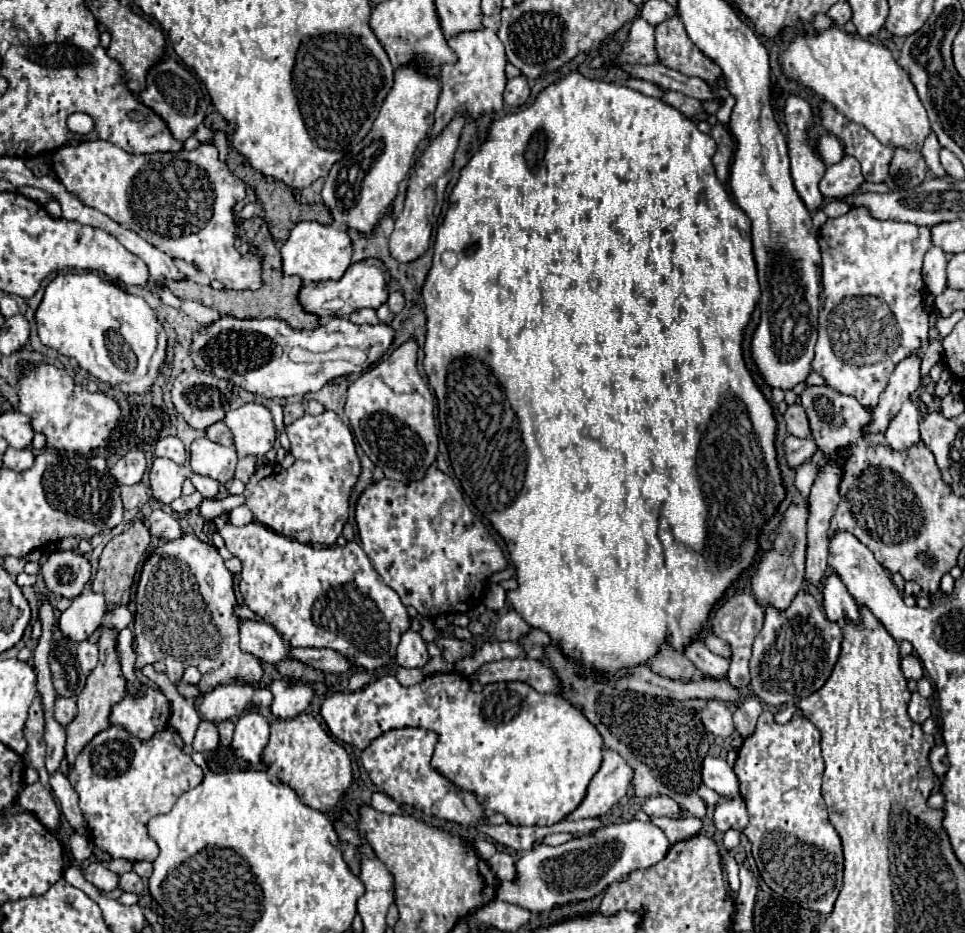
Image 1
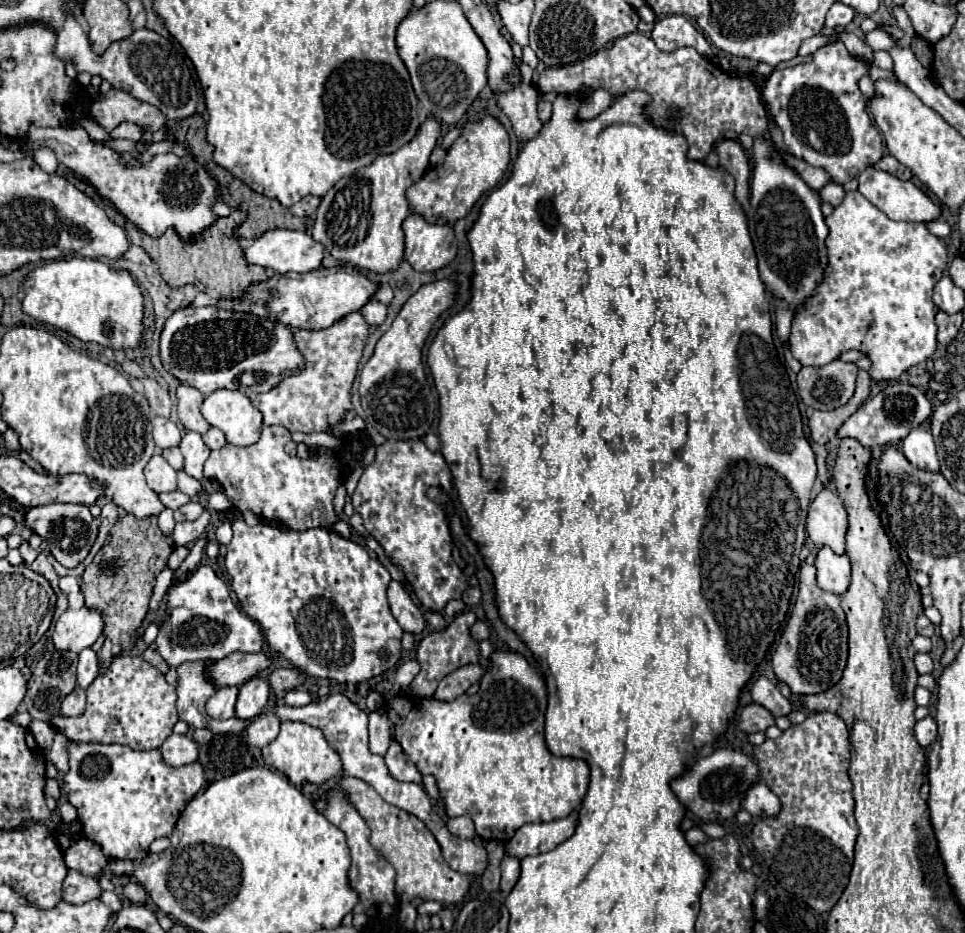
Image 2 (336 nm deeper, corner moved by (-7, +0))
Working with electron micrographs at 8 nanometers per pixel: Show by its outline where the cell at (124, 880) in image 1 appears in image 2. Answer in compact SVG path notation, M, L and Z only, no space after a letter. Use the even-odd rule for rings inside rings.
M129 881L123 887L123 895L131 901L131 903L145 903L147 901L147 891L137 883L137 881Z

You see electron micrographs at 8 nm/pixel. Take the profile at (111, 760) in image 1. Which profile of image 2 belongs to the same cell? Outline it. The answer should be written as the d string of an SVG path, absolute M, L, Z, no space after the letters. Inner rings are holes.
M69 745L69 771L63 779L61 793L77 809L77 817L83 823L87 839L101 845L109 861L119 859L143 859L149 853L149 845L157 837L169 837L187 801L203 785L203 767L195 761L183 767L169 767L161 761L161 751L135 751L125 745Z

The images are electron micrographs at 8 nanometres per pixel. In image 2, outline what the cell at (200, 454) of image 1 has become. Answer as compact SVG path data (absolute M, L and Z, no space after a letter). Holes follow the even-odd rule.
M185 433L181 443L179 443L179 449L183 453L183 459L185 459L185 473L195 477L195 479L203 479L203 463L205 459L209 457L209 447L203 443L201 435L199 433Z

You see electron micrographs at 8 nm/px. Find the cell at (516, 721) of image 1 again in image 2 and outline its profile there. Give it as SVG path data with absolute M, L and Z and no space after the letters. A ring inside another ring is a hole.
M495 649L475 695L461 695L451 703L437 701L433 697L417 699L411 695L397 695L385 701L385 709L393 721L393 739L401 743L403 751L421 773L435 777L447 817L471 815L477 835L485 841L495 839L505 843L527 823L563 819L581 805L587 793L589 765L583 759L555 757L545 745L545 681L521 653Z

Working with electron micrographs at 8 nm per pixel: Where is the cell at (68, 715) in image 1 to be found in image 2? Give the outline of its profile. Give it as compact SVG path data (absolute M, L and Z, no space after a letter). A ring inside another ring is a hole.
M77 685L73 693L69 693L69 697L65 697L65 701L61 703L61 715L71 717L71 715L81 715L83 711L85 711L85 689Z

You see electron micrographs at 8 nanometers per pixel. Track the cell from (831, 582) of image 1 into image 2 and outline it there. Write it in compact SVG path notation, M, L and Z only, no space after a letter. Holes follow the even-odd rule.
M825 545L817 553L815 567L817 567L817 583L821 585L821 589L839 593L839 595L847 591L851 581L851 565L845 553L837 555L833 553L831 547Z

